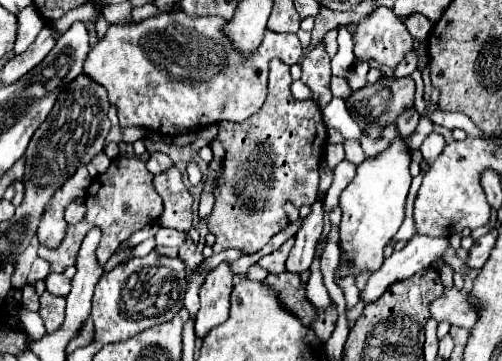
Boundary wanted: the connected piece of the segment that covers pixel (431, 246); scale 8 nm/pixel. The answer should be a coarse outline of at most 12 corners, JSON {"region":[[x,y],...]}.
{"region":[[414,235],[370,275],[360,301],[382,293],[446,253],[448,237]]}

